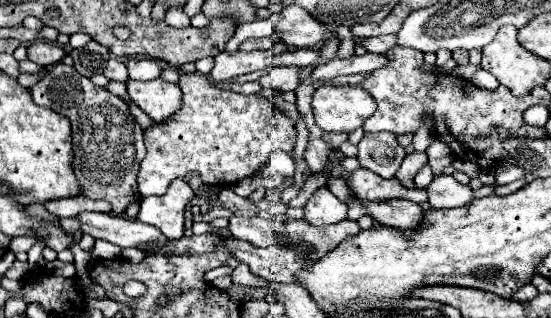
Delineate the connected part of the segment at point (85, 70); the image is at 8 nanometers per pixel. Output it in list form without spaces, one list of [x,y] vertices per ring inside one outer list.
[[[90,40],[84,48],[72,50],[70,56],[74,58],[74,68],[78,74],[82,76],[94,76],[94,74],[102,74],[106,68],[106,62],[110,58],[110,50],[96,44],[94,40]]]

